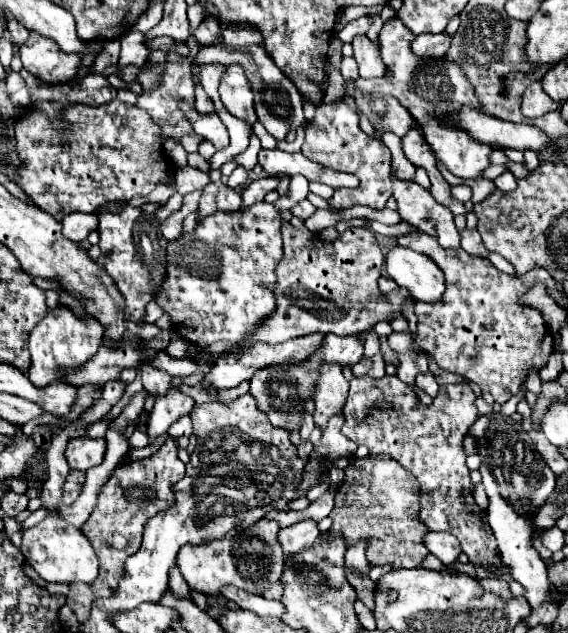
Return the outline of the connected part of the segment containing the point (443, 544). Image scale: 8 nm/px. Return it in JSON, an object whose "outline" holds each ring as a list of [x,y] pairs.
{"outline":[[[426,533],[424,545],[444,565],[450,565],[452,561],[456,561],[458,555],[462,553],[458,539],[454,539],[454,535],[450,535],[450,533]]]}

